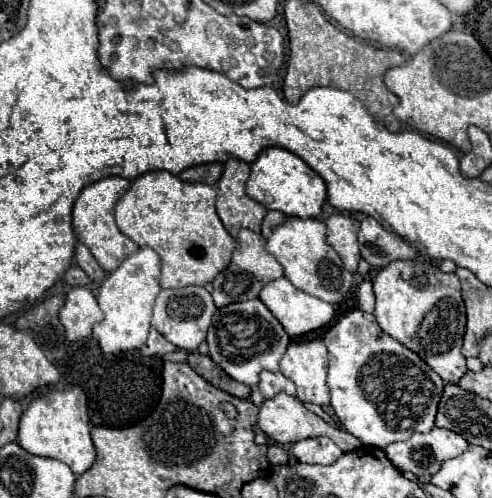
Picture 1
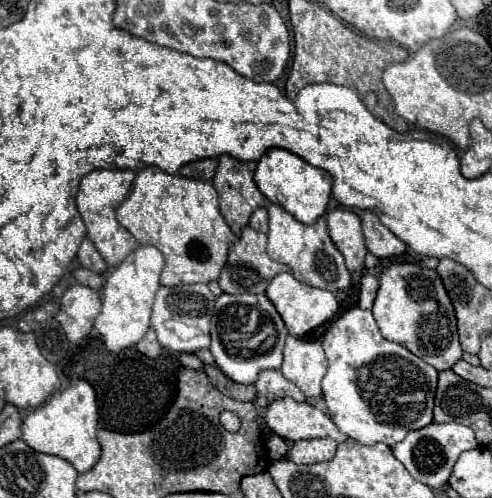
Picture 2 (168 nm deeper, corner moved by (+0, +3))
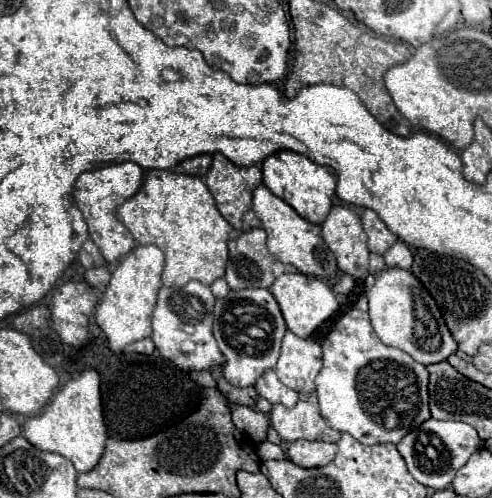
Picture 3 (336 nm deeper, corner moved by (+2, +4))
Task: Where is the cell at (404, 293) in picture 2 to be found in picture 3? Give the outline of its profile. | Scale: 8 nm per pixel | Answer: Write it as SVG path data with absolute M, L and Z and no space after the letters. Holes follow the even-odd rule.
M396 267L380 271L376 275L376 283L366 292L366 297L374 333L384 345L402 349L422 365L446 361L452 353L456 353L458 345L448 333L440 309L436 309L436 303L432 301L430 293L420 285L420 281L412 277L412 271Z

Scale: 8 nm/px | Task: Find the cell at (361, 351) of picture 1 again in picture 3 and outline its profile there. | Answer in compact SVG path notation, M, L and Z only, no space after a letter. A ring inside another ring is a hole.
M350 309L344 313L334 329L322 340L322 369L316 377L316 395L320 403L320 415L336 431L350 433L356 441L364 445L380 443L400 443L406 433L418 429L426 419L430 419L428 409L428 371L422 363L416 363L408 353L384 345L372 325L368 313L360 309Z

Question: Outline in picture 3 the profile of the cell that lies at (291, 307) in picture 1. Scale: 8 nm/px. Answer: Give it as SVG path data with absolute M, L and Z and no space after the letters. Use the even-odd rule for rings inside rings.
M288 273L288 275L280 275L274 285L270 287L272 289L272 295L276 297L276 301L280 301L280 309L284 313L284 319L286 319L286 325L288 329L306 339L310 337L330 315L336 313L336 309L340 307L334 291L322 281L322 279L316 279L316 277L308 277L304 273Z

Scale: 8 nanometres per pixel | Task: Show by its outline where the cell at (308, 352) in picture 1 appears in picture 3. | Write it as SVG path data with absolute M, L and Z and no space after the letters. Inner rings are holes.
M287 330L282 341L282 353L276 365L278 379L299 394L298 401L308 401L316 405L318 411L320 407L314 379L316 380L322 365L322 340L323 338L300 339Z

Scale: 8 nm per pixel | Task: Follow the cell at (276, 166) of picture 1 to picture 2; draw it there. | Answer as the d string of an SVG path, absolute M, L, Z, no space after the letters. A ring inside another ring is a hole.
M270 148L258 162L254 172L254 182L258 190L272 202L282 206L286 212L290 212L296 220L310 224L316 222L320 216L324 216L326 206L330 202L332 192L332 178L328 172L310 166L300 156L284 150L284 148Z

